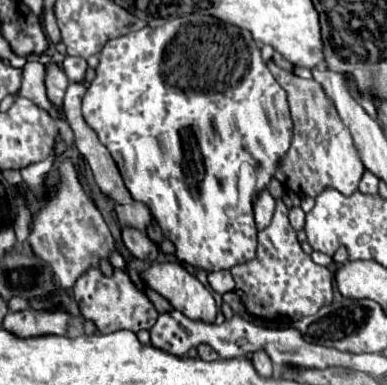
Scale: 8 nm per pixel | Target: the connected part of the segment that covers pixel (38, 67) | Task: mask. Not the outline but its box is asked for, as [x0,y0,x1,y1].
[19,60,57,116]

